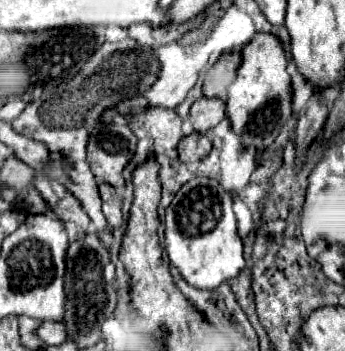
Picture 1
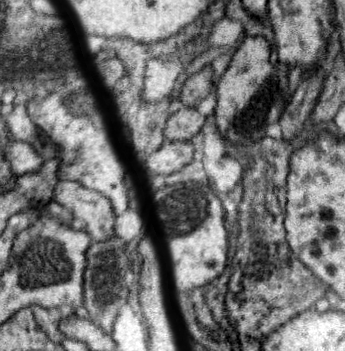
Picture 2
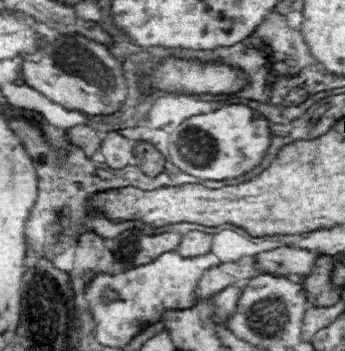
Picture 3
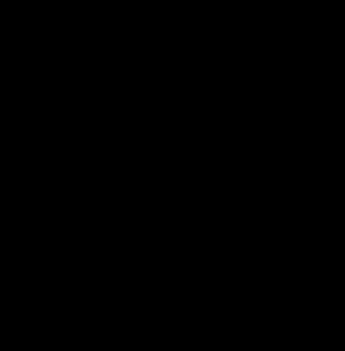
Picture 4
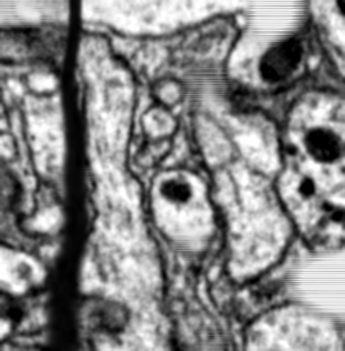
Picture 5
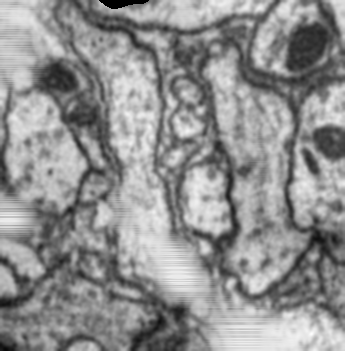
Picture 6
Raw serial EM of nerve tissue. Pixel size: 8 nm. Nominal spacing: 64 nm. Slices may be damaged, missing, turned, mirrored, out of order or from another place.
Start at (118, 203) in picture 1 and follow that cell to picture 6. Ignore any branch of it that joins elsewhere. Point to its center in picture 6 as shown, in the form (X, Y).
(96, 186)

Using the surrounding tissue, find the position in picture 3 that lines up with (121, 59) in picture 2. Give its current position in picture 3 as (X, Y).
(48, 207)

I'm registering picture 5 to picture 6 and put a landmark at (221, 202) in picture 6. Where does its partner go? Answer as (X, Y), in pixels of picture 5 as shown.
(197, 202)

